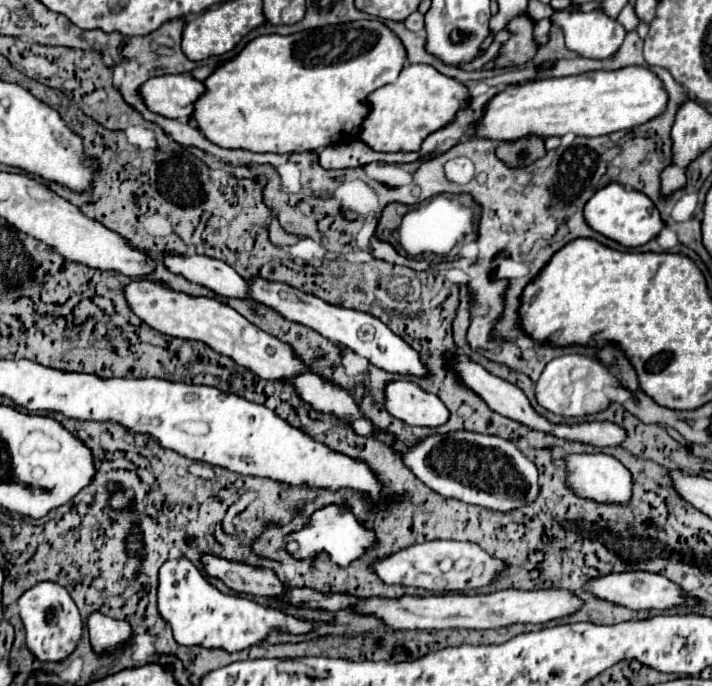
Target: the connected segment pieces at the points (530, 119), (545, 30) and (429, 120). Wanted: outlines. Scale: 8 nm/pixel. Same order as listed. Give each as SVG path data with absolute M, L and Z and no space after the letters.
M629 65L615 71L589 71L573 77L549 77L549 79L537 79L527 81L521 85L509 85L503 91L499 91L491 103L485 107L485 115L479 121L477 135L497 141L515 141L527 135L539 135L539 137L563 137L565 133L575 133L583 137L597 137L597 135L609 135L621 129L631 129L637 125L643 125L655 117L659 117L667 109L669 95L663 87L663 81L649 69L641 65Z
M541 19L541 21L537 23L537 27L535 27L535 39L537 39L539 45L547 43L547 39L549 39L549 27L551 26L552 23L549 19Z
M409 65L395 83L377 89L367 101L371 103L371 113L363 123L359 139L375 151L405 153L419 151L427 135L455 121L457 111L469 103L469 89L465 83L439 73L431 65Z

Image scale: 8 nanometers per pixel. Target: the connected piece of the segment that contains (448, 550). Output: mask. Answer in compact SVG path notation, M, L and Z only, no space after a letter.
M429 541L421 545L411 545L391 557L375 561L373 569L385 583L423 587L435 593L461 593L469 589L479 589L491 585L501 571L507 569L503 559L489 555L477 543L463 541Z

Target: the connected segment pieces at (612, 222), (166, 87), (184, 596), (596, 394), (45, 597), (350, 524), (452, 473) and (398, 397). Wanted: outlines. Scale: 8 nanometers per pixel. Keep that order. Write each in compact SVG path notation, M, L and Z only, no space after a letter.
M611 183L611 185L599 189L587 201L585 221L589 223L591 229L621 243L623 247L641 247L641 245L649 243L651 239L655 239L659 235L659 231L665 227L665 223L659 215L659 209L647 195L633 191L633 189L625 189L619 183Z
M189 73L153 77L141 87L141 95L153 113L169 119L189 119L195 101L205 93L205 83Z
M171 557L163 563L159 571L157 587L159 615L171 625L173 639L179 645L199 645L205 649L223 649L229 653L239 653L261 641L265 641L273 631L289 635L311 633L315 623L309 619L293 617L281 609L259 605L257 601L225 595L215 589L203 573L187 557Z
M563 355L553 361L549 361L537 379L535 397L541 407L555 415L563 417L585 417L605 411L611 401L605 395L605 387L619 387L623 385L619 379L619 373L613 371L609 365L603 365L587 355Z
M39 583L25 591L19 601L19 617L25 627L25 645L39 661L63 661L79 645L83 621L71 595L57 583Z
M331 503L325 505L321 509L317 509L311 515L311 521L307 527L303 527L301 531L291 531L289 535L285 535L285 551L299 561L315 561L315 557L319 553L327 553L329 561L339 565L341 569L349 567L351 561L359 559L365 555L367 549L371 549L377 543L377 535L375 531L367 529L347 505L341 503Z
M471 431L431 435L403 453L405 465L433 491L495 511L511 511L537 499L537 467L515 443Z
M411 381L387 385L387 411L409 425L421 427L441 427L449 421L449 409L441 399Z

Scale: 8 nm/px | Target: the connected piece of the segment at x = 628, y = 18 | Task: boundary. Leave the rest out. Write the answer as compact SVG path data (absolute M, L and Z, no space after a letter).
M625 5L625 7L623 7L623 11L619 13L619 23L621 23L627 31L635 31L635 29L637 29L639 19L637 19L637 15L635 15L635 11L633 11L631 5Z

